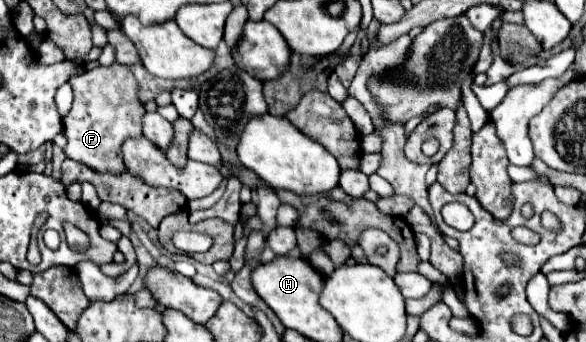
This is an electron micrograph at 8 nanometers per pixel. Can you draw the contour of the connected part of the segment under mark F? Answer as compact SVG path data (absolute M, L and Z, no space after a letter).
M112 63L110 67L96 67L82 75L70 79L74 89L74 103L66 117L62 117L62 127L66 133L64 153L68 159L80 161L94 171L120 173L124 169L124 159L120 145L126 137L142 135L142 115L144 105L138 99L136 81L126 65Z

